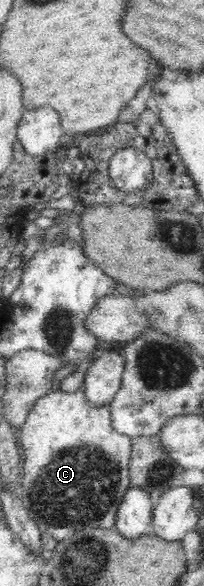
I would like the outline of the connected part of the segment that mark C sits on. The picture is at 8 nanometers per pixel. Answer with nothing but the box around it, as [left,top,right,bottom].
[18,386,132,541]

